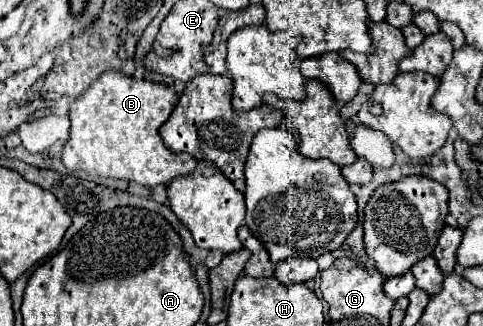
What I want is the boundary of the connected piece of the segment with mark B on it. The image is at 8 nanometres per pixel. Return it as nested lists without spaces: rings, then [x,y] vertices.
[[[117,71],[103,73],[83,93],[83,97],[71,105],[71,111],[69,111],[71,137],[63,149],[63,157],[61,157],[63,165],[69,171],[87,171],[87,173],[95,173],[99,177],[135,181],[143,187],[167,185],[175,177],[185,177],[185,175],[193,173],[197,163],[191,157],[179,157],[179,155],[171,153],[159,135],[159,127],[169,119],[175,103],[177,103],[177,97],[175,97],[173,89],[167,85],[151,83],[145,79],[137,81],[135,77],[125,77],[123,73],[117,73]]]

